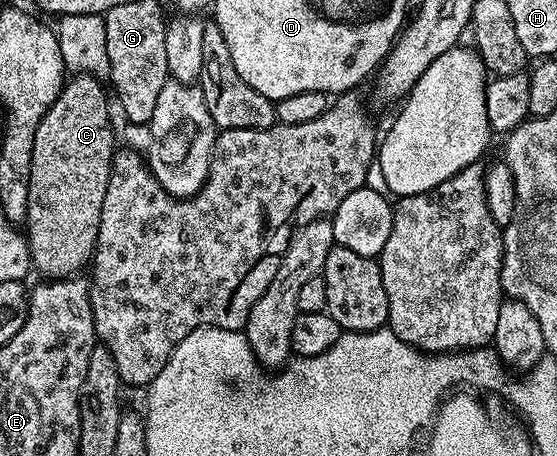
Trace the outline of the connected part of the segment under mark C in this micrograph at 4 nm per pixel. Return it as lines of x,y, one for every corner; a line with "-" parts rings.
76,73
68,77
63,83
63,90
53,100
53,104
45,112
41,124
37,124
37,136
33,136
33,160
29,168
29,204
27,205
27,221
25,223
25,237
27,239
27,250
31,254
31,264
34,273
44,274
42,277
47,280
62,280
78,275
83,265
88,265
95,253
95,241
99,231
99,221
101,220
101,208
105,204
105,192
109,188
111,179
111,164
115,161
117,145
115,146
115,130
111,127
111,110
107,107
108,91
103,91
104,83
98,77
89,74

